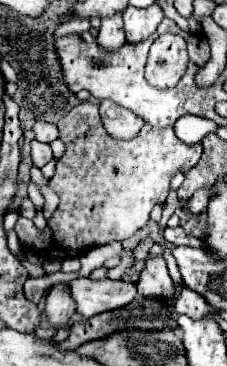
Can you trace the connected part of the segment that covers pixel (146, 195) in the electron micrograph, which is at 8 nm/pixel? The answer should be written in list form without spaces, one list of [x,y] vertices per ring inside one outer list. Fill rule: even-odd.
[[[90,101],[72,107],[72,111],[58,121],[58,131],[66,151],[56,165],[50,185],[58,193],[60,205],[40,235],[36,225],[24,215],[16,221],[20,243],[36,255],[42,253],[46,261],[80,257],[94,245],[132,237],[148,223],[152,207],[166,201],[170,179],[178,171],[192,169],[202,155],[200,143],[186,145],[174,135],[172,127],[156,131],[146,125],[134,139],[114,139],[100,123],[98,105]]]

